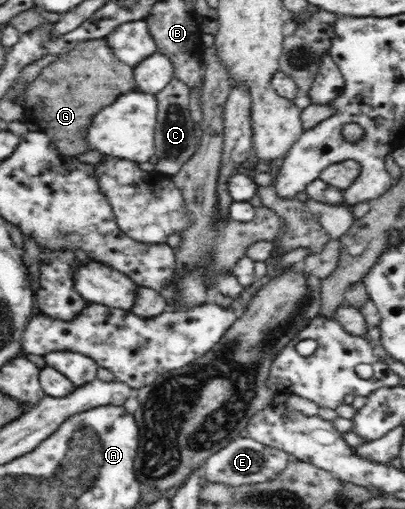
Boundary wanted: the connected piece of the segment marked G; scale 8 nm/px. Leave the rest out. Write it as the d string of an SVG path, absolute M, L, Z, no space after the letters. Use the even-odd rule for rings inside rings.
M105 38L78 42L67 54L60 55L56 61L44 67L38 77L29 85L26 97L24 97L27 113L38 126L38 130L44 132L50 141L54 142L56 149L67 157L88 151L88 142L86 142L88 125L96 112L104 109L108 104L114 103L118 97L137 90L133 66L122 63L115 56Z

